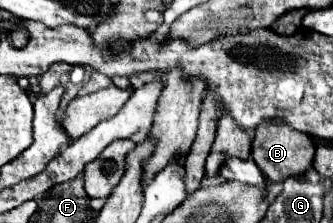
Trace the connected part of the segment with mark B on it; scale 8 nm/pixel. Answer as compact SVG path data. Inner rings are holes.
M264 122L256 128L256 138L252 142L252 158L270 182L284 182L290 176L304 176L314 164L314 152L316 144L312 138L294 128L286 128L284 122Z

